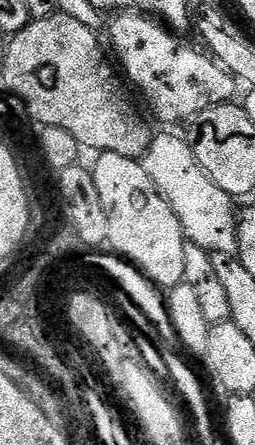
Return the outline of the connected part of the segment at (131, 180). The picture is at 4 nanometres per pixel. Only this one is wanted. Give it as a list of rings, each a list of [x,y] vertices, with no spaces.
[[[99,153],[96,158],[91,174],[97,183],[97,195],[101,195],[101,207],[105,207],[105,216],[109,218],[107,245],[115,248],[120,258],[134,265],[152,285],[160,290],[169,291],[175,285],[184,284],[185,238],[181,223],[171,204],[163,198],[153,179],[149,179],[149,175],[136,158],[116,153]]]

